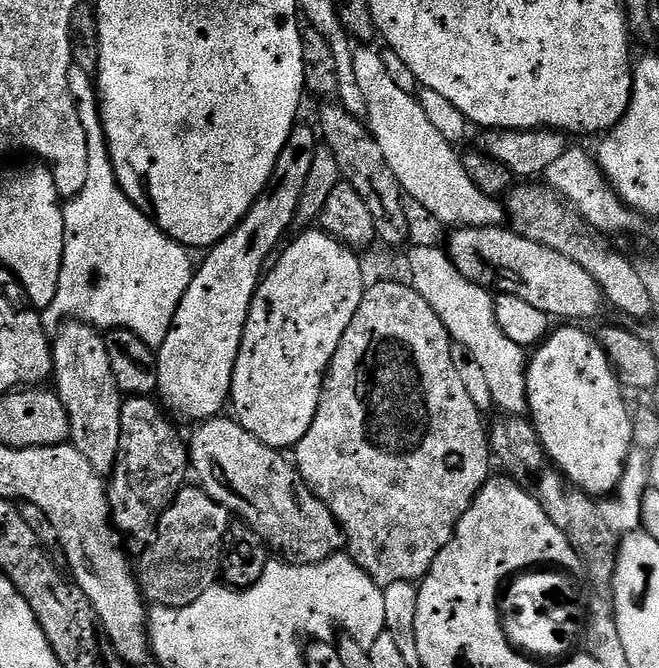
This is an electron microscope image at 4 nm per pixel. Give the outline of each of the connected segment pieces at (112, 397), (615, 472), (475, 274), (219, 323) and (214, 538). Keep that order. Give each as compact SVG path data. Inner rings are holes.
M64 322L59 325L60 333L54 336L51 341L52 345L52 371L54 373L54 391L59 396L62 406L66 406L66 414L70 418L70 430L68 435L70 437L70 443L73 448L78 450L78 454L82 454L82 458L86 458L90 462L90 466L99 474L102 478L107 478L112 475L112 467L114 462L118 458L118 442L120 441L120 435L122 434L122 393L118 382L114 382L114 370L110 370L110 354L106 354L106 342L104 336L101 335L97 329L93 328L90 324L82 324L79 322Z
M560 326L560 329L545 342L541 343L535 349L536 353L531 353L530 359L526 364L526 371L528 373L528 412L532 425L536 427L536 433L540 436L540 441L544 443L545 450L548 451L548 458L568 477L569 481L578 482L578 487L587 492L593 498L603 497L605 494L615 493L620 486L620 480L624 477L624 469L627 465L629 456L633 455L634 448L632 448L632 416L628 413L628 404L624 401L626 395L625 389L622 387L620 378L616 374L611 361L608 360L607 353L604 352L604 347L599 342L595 335L592 336L588 332L583 332L583 327L580 326Z
M457 227L451 234L453 236L449 235L446 240L448 257L464 277L480 288L489 289L496 294L516 296L520 304L528 304L529 307L544 313L548 318L557 316L560 322L592 320L603 308L606 308L604 289L601 288L598 281L590 278L590 270L586 270L578 262L574 262L574 258L570 258L550 246L542 246L530 238L521 236L511 227Z
M303 126L293 128L290 138L274 166L272 176L268 179L264 193L256 199L254 206L244 215L244 221L229 236L212 245L210 251L205 255L209 256L201 264L199 261L190 286L174 314L170 334L166 334L166 342L162 342L162 346L156 352L158 362L156 392L159 403L169 413L177 412L178 415L192 420L191 422L203 422L219 417L223 413L220 411L229 403L232 395L234 366L256 287L259 286L265 275L270 257L281 247L280 239L287 234L288 227L296 224L298 198L302 198L302 189L306 187L306 178L310 174L310 162L314 162L314 154L318 147L317 133L313 129L312 132Z
M181 488L166 514L162 514L154 542L138 556L138 583L145 601L162 608L181 608L198 602L217 583L229 523L230 513L205 494L203 488Z

